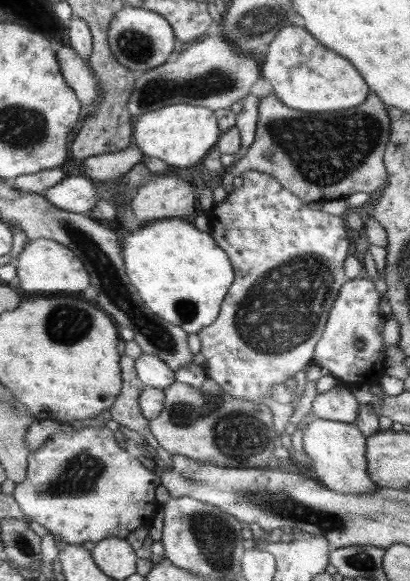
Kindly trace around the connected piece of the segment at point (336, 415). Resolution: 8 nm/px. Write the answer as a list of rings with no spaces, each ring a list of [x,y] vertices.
[[[335,386],[315,397],[311,416],[351,424],[357,418],[359,405],[356,396],[349,391],[349,388]]]

